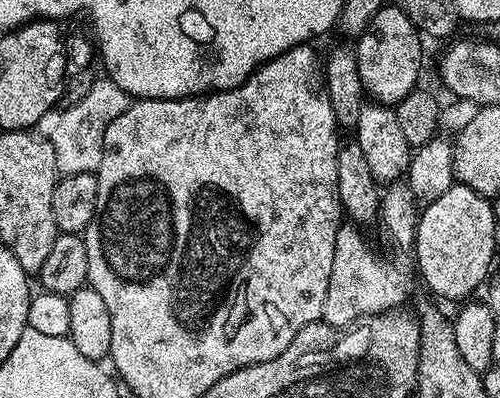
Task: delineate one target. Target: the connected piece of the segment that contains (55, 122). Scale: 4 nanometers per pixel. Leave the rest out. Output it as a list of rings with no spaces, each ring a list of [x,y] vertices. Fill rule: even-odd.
[[[98,78],[90,90],[86,90],[86,98],[67,106],[52,108],[37,122],[35,131],[46,137],[50,146],[54,146],[56,167],[65,176],[82,174],[83,172],[95,173],[97,166],[102,162],[104,149],[104,132],[128,109],[130,97],[115,82],[107,78]]]

